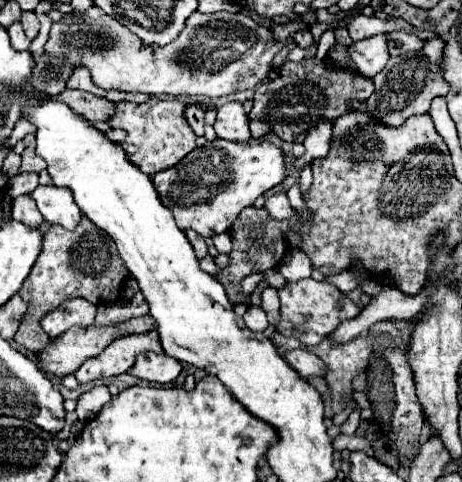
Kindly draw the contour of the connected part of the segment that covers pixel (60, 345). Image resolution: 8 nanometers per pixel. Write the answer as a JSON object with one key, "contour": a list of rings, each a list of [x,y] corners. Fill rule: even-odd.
{"contour":[[[143,315],[143,317],[131,319],[131,321],[121,323],[121,325],[113,325],[113,327],[95,327],[95,325],[89,327],[89,329],[73,327],[73,329],[65,331],[59,339],[55,339],[55,341],[51,343],[51,347],[47,347],[43,353],[39,353],[39,363],[41,363],[41,367],[43,367],[45,371],[63,377],[63,375],[75,373],[75,371],[81,367],[81,363],[83,363],[85,359],[99,355],[99,353],[107,347],[107,343],[111,343],[111,339],[115,339],[115,335],[119,337],[119,335],[125,335],[125,333],[129,333],[129,331],[131,331],[131,333],[137,333],[137,331],[143,333],[143,331],[149,331],[149,329],[153,329],[153,327],[155,327],[155,323],[153,323],[151,315]]]}

